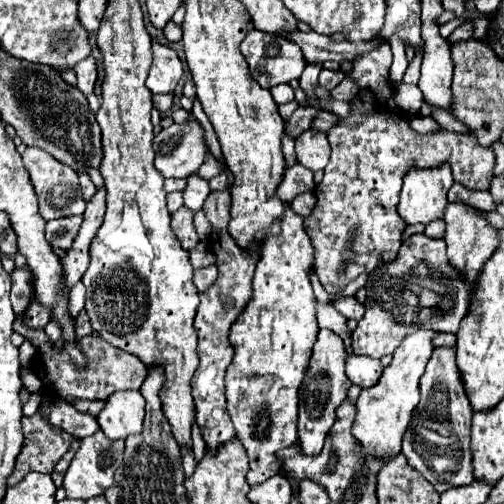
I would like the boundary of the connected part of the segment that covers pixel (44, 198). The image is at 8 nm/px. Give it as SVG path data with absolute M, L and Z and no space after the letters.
M27 148L23 152L23 164L31 174L31 182L35 186L35 192L39 196L39 210L45 220L55 220L61 216L73 216L73 214L83 214L85 210L85 198L75 194L75 170L63 166L51 154L39 150L39 148Z

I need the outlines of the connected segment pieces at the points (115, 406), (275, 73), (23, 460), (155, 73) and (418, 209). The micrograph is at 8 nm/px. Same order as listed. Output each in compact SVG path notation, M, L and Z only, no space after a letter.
M127 390L115 392L107 398L105 408L97 416L97 422L107 438L127 438L131 434L139 434L145 416L145 398L141 392Z
M249 30L245 40L241 42L241 52L243 56L247 58L247 64L249 64L249 70L251 70L251 76L263 86L263 88L273 88L277 84L283 84L283 82L291 82L295 78L301 76L303 68L307 66L305 58L303 58L303 52L301 48L283 38L283 36L275 36L275 34L263 34L259 30Z
M39 412L29 418L23 418L21 424L25 440L17 456L15 470L7 480L9 486L19 484L27 472L51 474L55 464L61 460L61 456L71 448L71 442L75 440L71 434L49 426Z
M153 38L153 62L149 68L147 88L153 94L173 92L177 82L181 80L181 74L183 74L183 64L177 52L165 44L159 44Z
M411 166L403 176L399 214L407 224L429 224L443 218L447 190L453 186L453 174L447 166L417 168Z

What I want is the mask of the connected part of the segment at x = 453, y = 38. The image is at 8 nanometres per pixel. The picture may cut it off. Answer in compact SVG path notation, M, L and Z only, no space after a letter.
M465 22L459 28L455 28L447 40L449 42L461 42L461 40L469 40L471 36L473 36L473 24L471 22Z

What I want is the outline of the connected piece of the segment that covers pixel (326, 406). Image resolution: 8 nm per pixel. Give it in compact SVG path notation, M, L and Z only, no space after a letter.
M327 328L319 330L313 356L309 360L309 366L305 370L305 378L299 390L299 440L301 440L303 454L319 454L319 450L323 448L325 436L335 422L335 410L347 398L347 390L351 382L345 374L345 360L347 360L347 352L345 352L345 344L341 336Z

